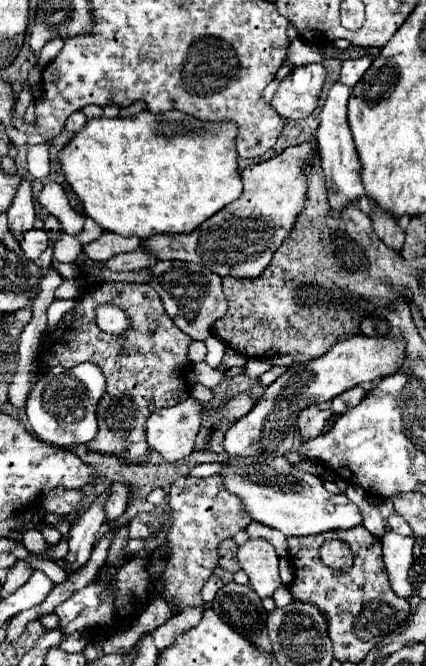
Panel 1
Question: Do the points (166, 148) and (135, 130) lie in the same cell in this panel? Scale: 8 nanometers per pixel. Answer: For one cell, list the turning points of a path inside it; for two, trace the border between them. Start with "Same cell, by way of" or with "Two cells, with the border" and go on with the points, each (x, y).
Same cell, by way of (145, 130)

